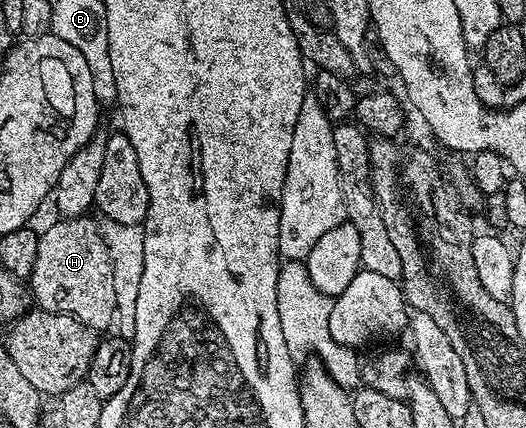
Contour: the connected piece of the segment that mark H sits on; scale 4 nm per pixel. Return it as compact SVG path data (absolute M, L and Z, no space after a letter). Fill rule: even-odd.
M90 216L62 218L38 235L35 267L28 279L33 301L53 314L67 314L95 332L116 322L116 291L112 285L114 265L108 244L98 231L98 222Z

